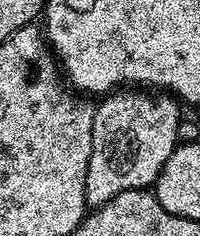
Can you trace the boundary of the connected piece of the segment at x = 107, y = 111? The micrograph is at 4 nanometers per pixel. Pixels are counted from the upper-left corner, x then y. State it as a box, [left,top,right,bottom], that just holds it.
[85,87,180,206]

